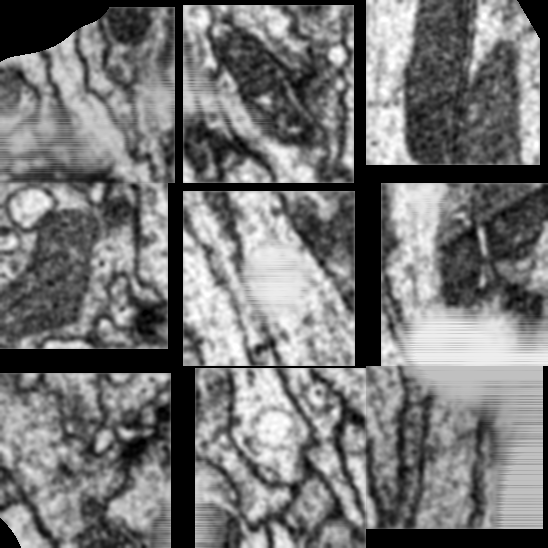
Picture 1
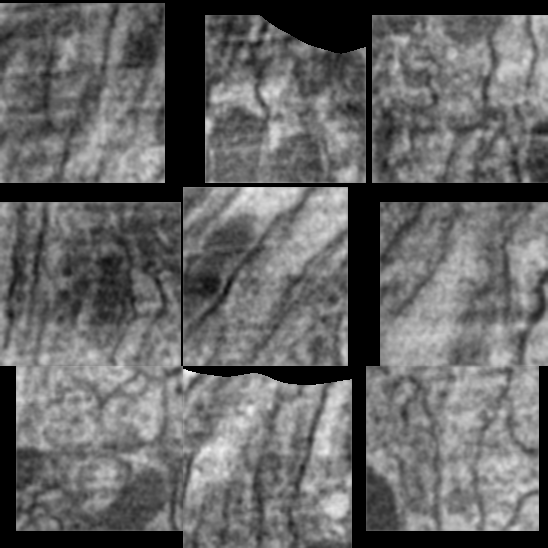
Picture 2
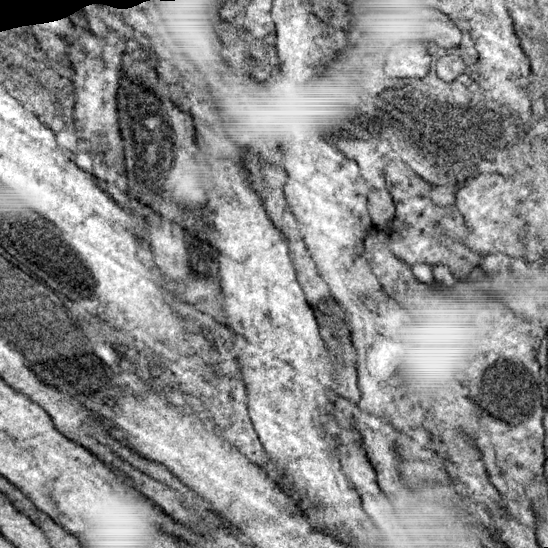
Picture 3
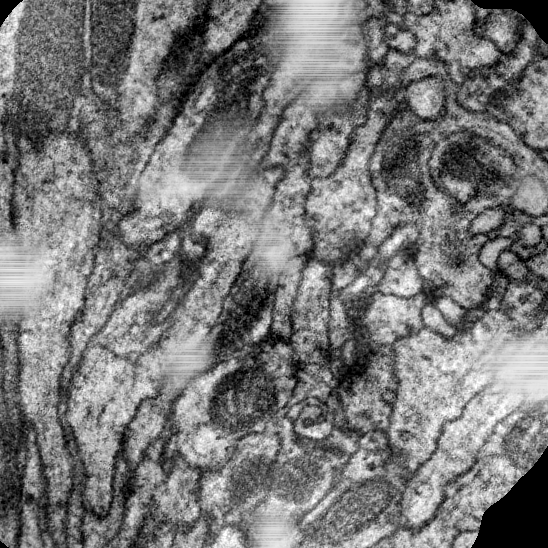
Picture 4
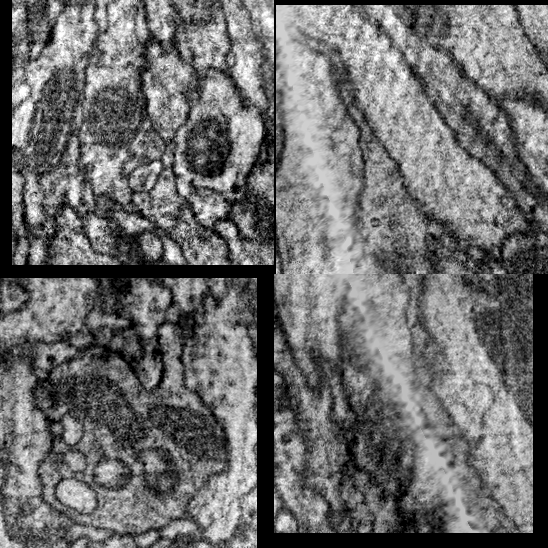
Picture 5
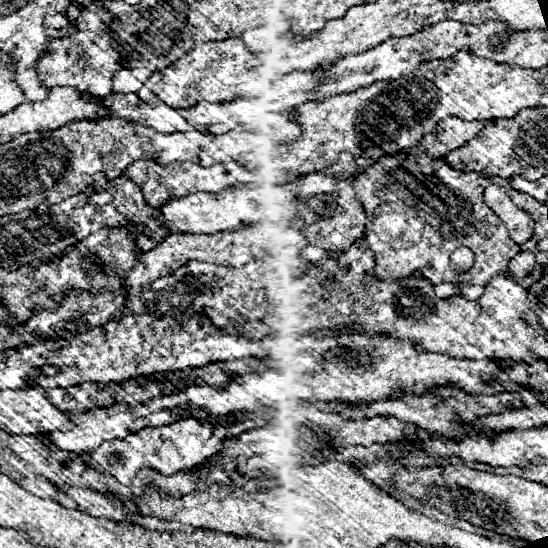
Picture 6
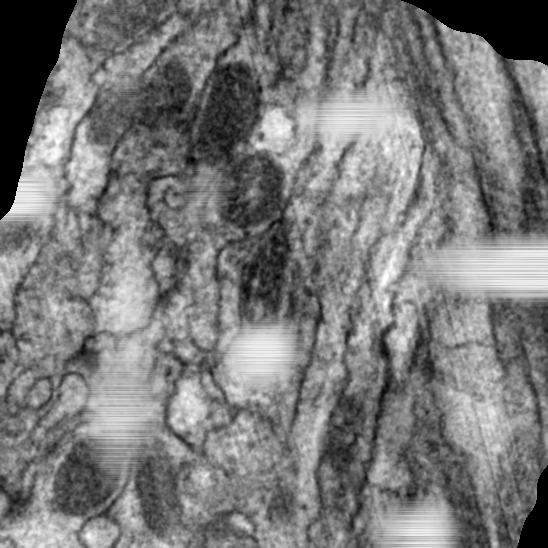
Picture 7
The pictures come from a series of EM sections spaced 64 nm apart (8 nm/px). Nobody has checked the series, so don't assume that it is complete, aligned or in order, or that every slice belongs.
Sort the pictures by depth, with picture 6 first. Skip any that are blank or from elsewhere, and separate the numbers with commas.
6, 2, 7, 4, 5, 3, 1

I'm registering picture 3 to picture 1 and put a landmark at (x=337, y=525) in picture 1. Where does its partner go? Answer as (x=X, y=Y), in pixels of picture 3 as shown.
(x=405, y=470)

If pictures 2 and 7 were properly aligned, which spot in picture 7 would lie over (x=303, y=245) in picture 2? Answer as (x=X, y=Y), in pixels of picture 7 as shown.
(x=499, y=138)

